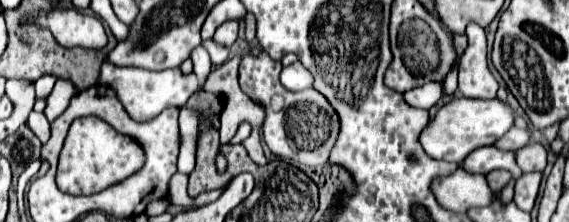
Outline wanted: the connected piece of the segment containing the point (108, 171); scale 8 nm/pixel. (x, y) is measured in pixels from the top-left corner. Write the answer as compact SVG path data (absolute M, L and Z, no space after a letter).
M80 117L70 125L64 149L60 153L56 183L58 189L70 195L90 195L108 185L126 179L144 165L144 151L130 137L120 135L100 117Z

